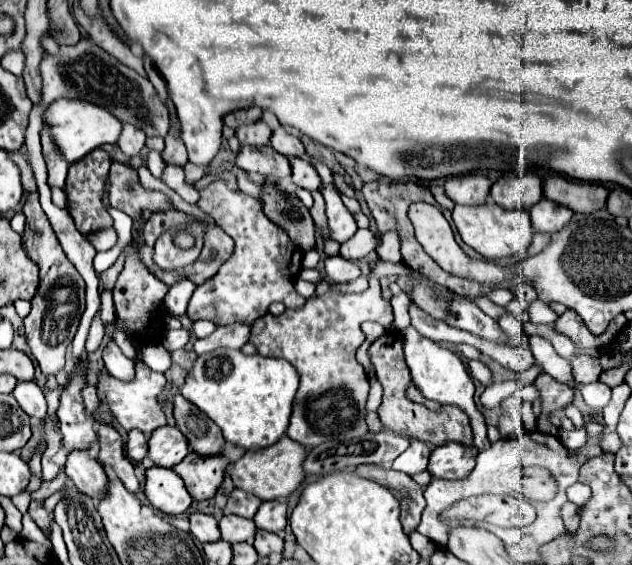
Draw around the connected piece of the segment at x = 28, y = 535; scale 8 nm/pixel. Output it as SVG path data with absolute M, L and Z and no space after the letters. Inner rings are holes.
M27 513L23 515L23 531L21 531L21 537L23 539L29 539L29 541L39 541L39 543L45 541L41 529L35 525L35 521Z

